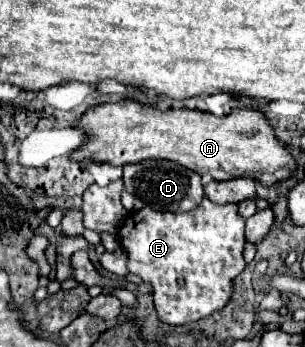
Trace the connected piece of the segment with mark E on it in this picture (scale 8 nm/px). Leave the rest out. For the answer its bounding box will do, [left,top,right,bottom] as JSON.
[119,196,246,324]

